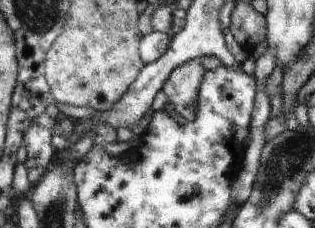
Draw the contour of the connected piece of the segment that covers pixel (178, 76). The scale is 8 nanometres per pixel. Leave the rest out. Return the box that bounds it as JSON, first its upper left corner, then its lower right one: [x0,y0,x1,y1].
[162,58,204,122]

